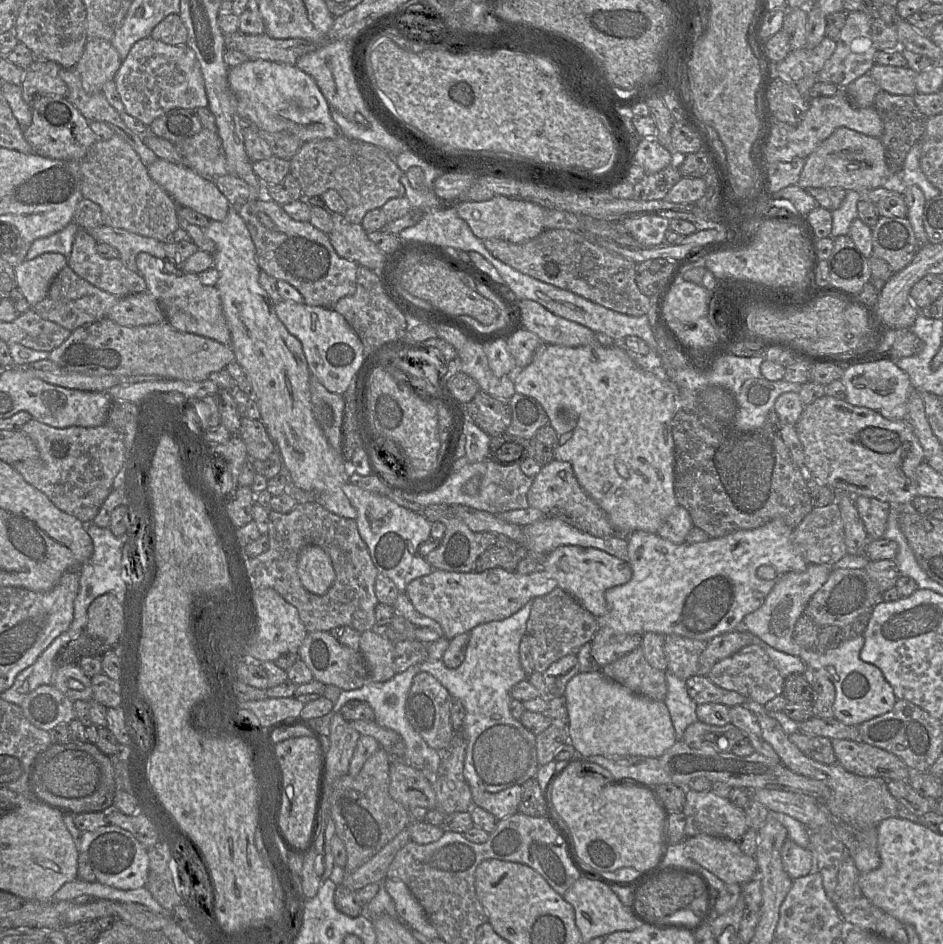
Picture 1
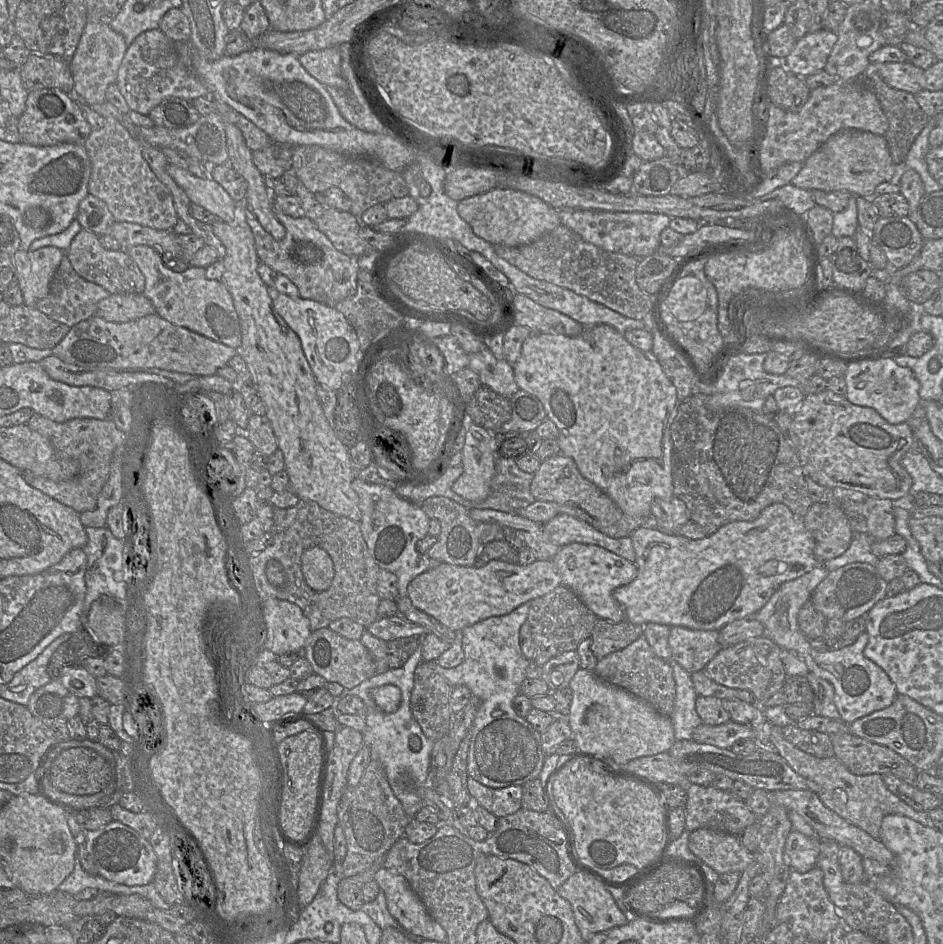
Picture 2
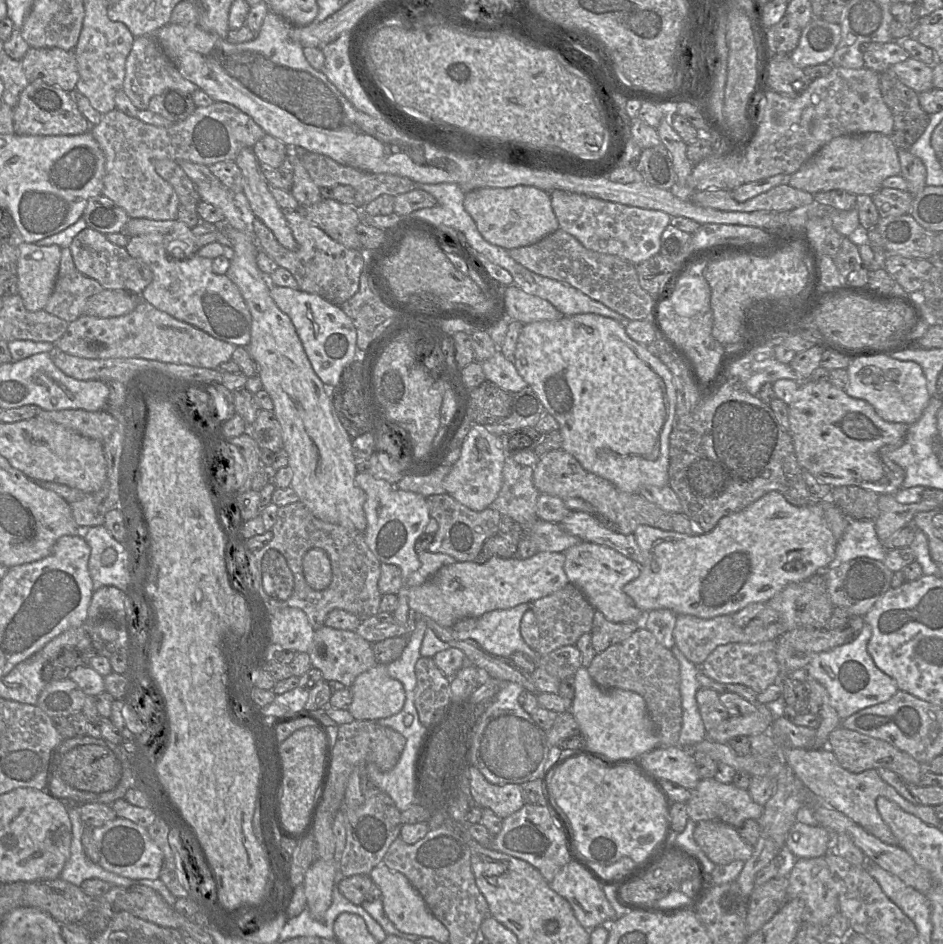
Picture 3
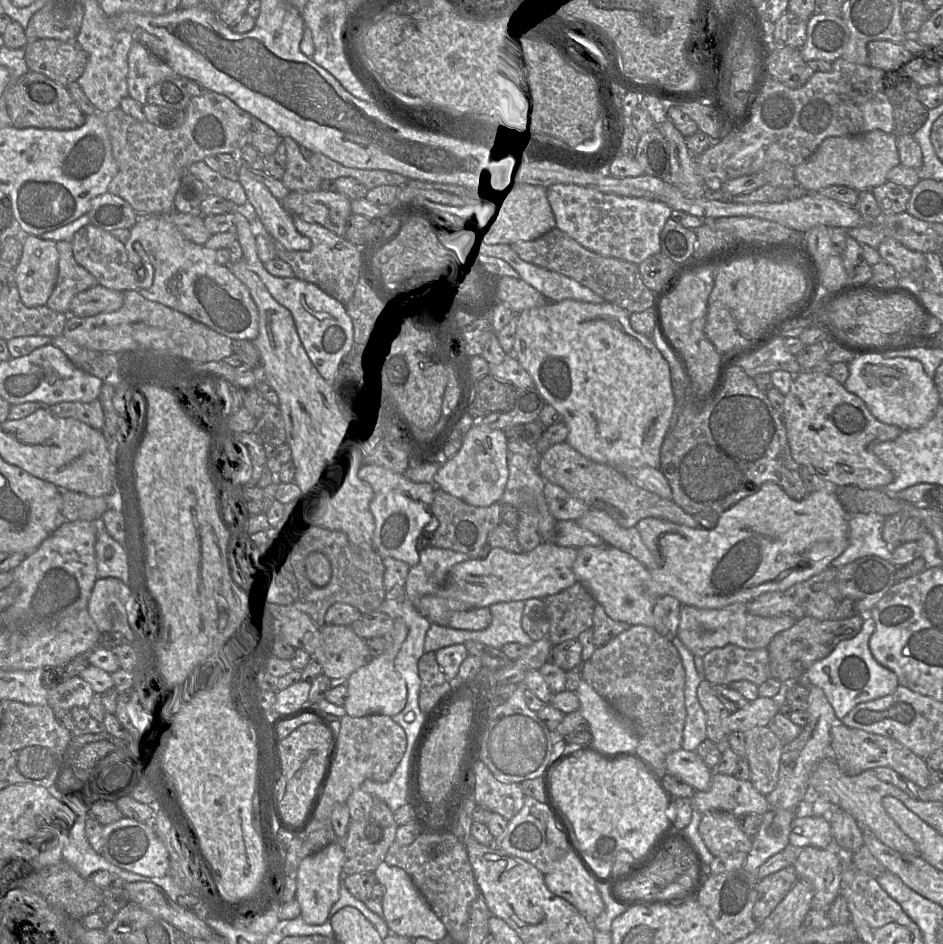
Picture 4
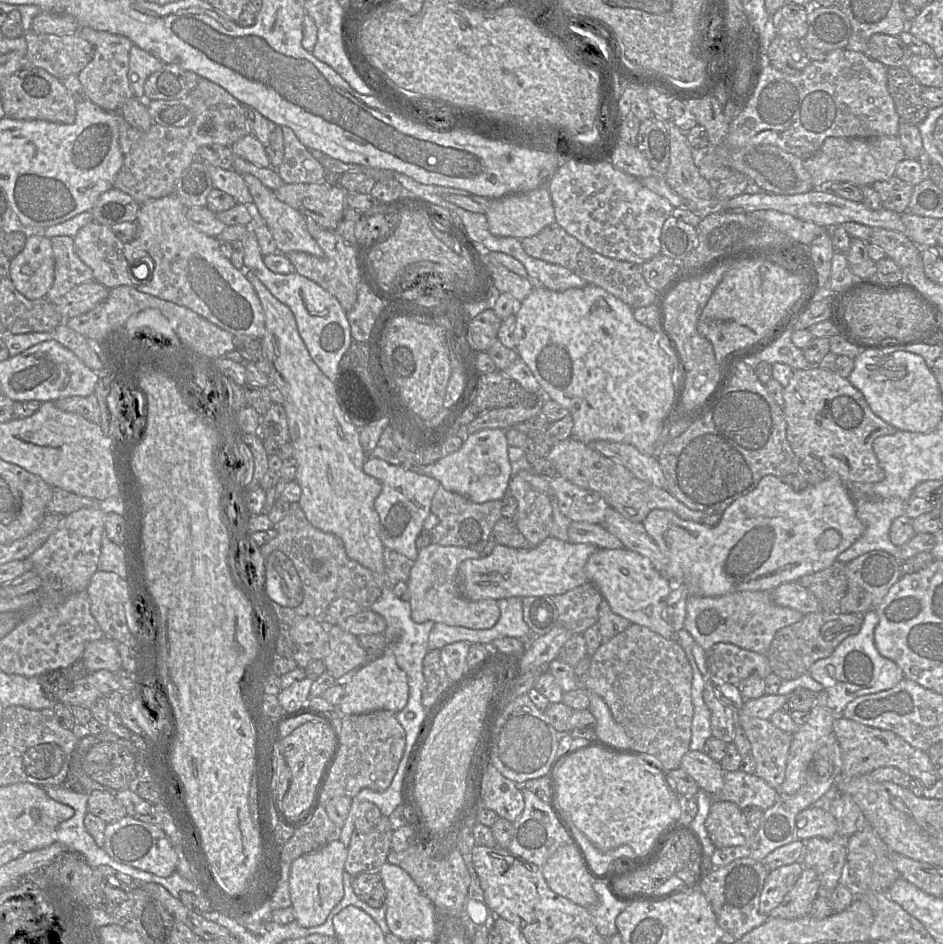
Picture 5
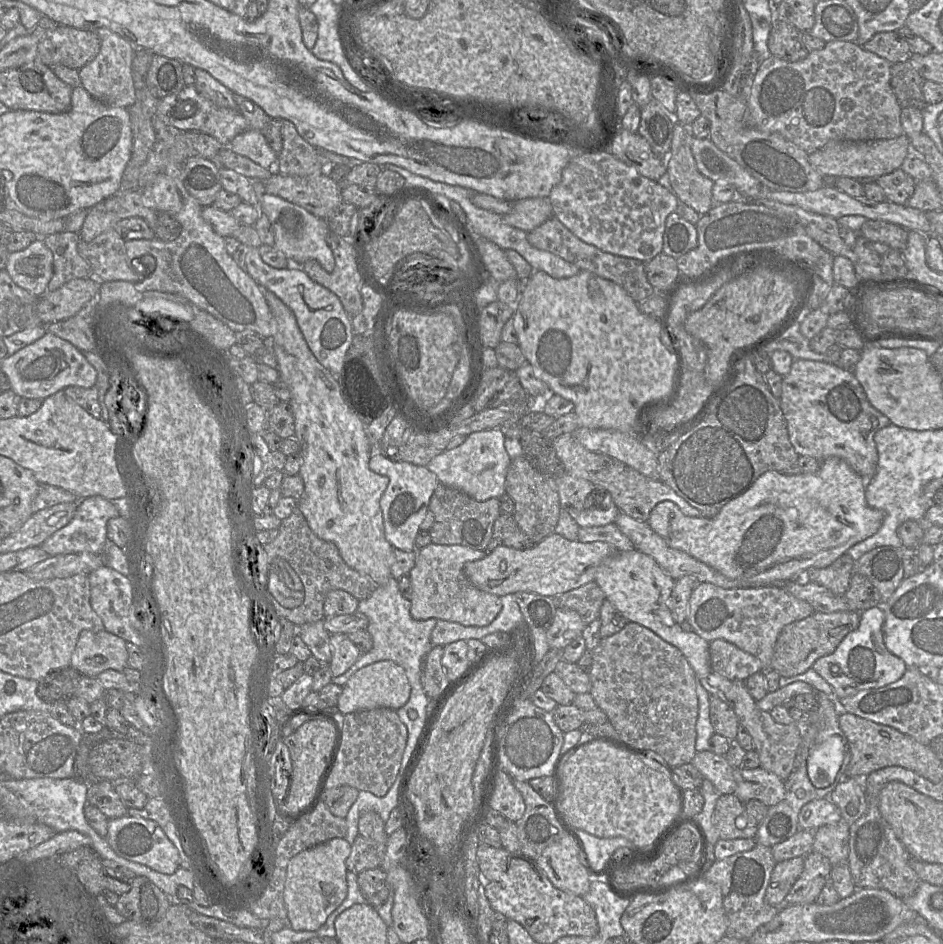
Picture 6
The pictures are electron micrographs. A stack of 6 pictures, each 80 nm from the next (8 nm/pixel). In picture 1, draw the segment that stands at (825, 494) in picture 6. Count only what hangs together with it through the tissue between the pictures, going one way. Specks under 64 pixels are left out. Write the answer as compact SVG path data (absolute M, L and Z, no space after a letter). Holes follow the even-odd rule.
M773 519L761 527L750 530L738 530L720 538L710 538L706 542L674 544L666 539L663 539L658 534L648 533L644 531L635 531L627 536L628 538L628 563L632 568L632 578L629 582L615 586L606 590L605 600L607 603L607 612L605 615L598 617L597 622L599 627L608 627L622 634L640 634L644 635L647 632L655 632L662 635L675 634L682 637L709 642L714 637L734 631L741 628L744 617L757 610L765 601L776 584L778 577L788 572L803 572L809 564L803 556L798 552L791 540L793 529L788 527L782 519ZM769 565L774 567L777 578L764 580L757 575L759 567Z

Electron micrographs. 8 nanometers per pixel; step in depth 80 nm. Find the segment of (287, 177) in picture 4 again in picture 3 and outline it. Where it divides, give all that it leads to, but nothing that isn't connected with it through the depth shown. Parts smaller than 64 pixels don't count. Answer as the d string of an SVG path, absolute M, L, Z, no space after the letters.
M301 147L290 148L290 162L294 168L290 193L295 197L300 207L308 207L322 200L320 188L312 181L300 160L300 152L307 151Z

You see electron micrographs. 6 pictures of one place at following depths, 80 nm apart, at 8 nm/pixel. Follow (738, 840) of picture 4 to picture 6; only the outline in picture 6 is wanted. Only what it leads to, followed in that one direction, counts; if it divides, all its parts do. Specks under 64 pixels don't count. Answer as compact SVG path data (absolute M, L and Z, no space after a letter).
M734 794L722 795L715 806L712 823L720 839L755 839L760 824Z

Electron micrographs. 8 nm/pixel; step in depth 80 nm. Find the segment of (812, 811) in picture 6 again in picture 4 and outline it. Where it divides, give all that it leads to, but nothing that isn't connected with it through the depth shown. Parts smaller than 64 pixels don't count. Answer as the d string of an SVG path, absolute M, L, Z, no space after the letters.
M823 816L795 817L791 824L790 845L800 849L807 846L834 848L830 822Z

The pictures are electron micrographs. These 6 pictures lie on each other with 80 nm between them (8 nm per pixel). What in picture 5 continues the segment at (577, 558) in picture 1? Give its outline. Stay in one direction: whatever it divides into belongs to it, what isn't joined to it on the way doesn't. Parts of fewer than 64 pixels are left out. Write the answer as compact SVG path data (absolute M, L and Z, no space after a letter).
M625 548L598 549L588 558L585 572L589 582L598 588L615 614L627 619L631 624L645 626L665 639L675 640L677 632L668 622L666 614L666 598L671 592L673 584L654 568L648 558Z

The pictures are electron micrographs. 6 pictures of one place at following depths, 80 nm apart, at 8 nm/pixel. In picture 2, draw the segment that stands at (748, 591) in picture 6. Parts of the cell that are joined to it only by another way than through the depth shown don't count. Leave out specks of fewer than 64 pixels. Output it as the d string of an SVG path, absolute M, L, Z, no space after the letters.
M682 626L671 627L668 642L672 660L677 662L688 673L704 671L708 662L722 649L718 642L719 631L693 630Z

